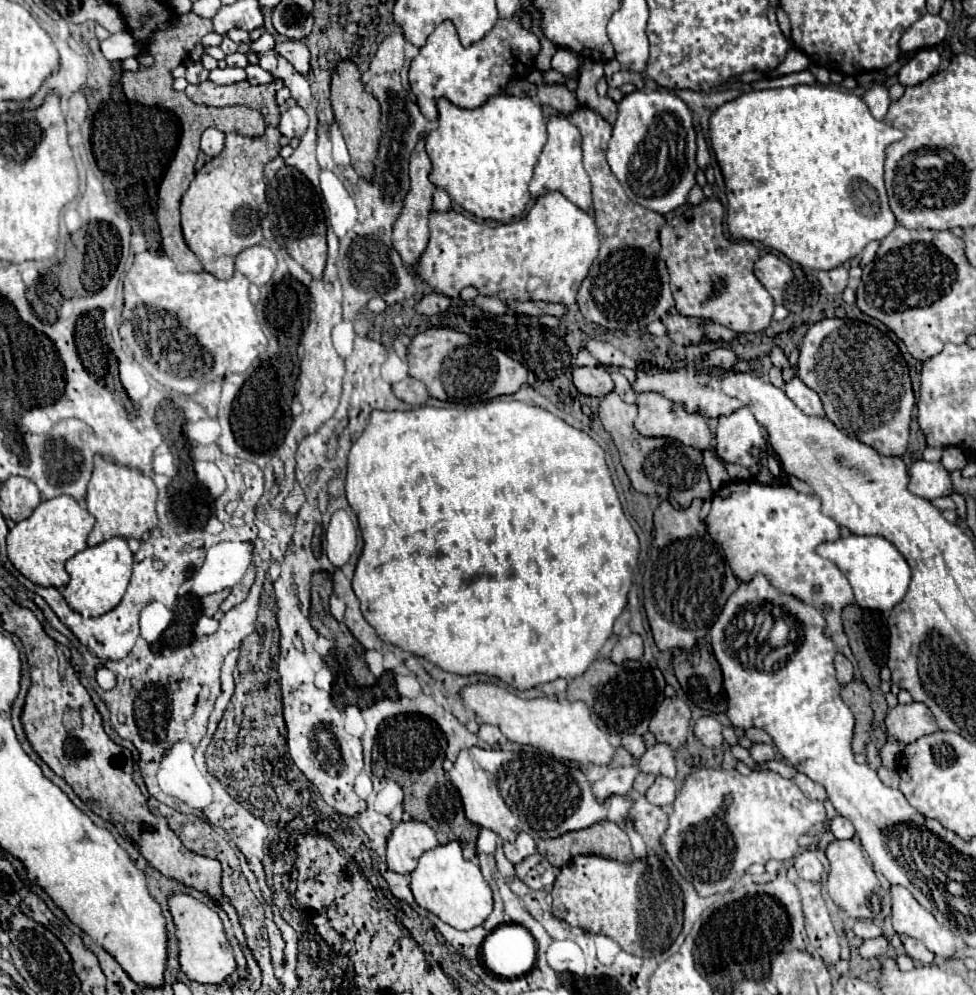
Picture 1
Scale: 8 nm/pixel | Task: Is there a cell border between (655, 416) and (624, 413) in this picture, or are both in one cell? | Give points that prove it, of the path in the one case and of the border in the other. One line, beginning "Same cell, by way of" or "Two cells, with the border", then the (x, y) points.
Two cells, with the border (636, 404), (638, 405), (638, 415), (634, 426), (641, 435), (645, 437), (671, 438), (680, 441), (683, 445), (699, 448), (703, 452)

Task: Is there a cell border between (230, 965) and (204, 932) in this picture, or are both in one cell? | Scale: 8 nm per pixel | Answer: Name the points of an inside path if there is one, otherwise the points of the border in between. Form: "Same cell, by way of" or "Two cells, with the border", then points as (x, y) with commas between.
Same cell, by way of (214, 949)

